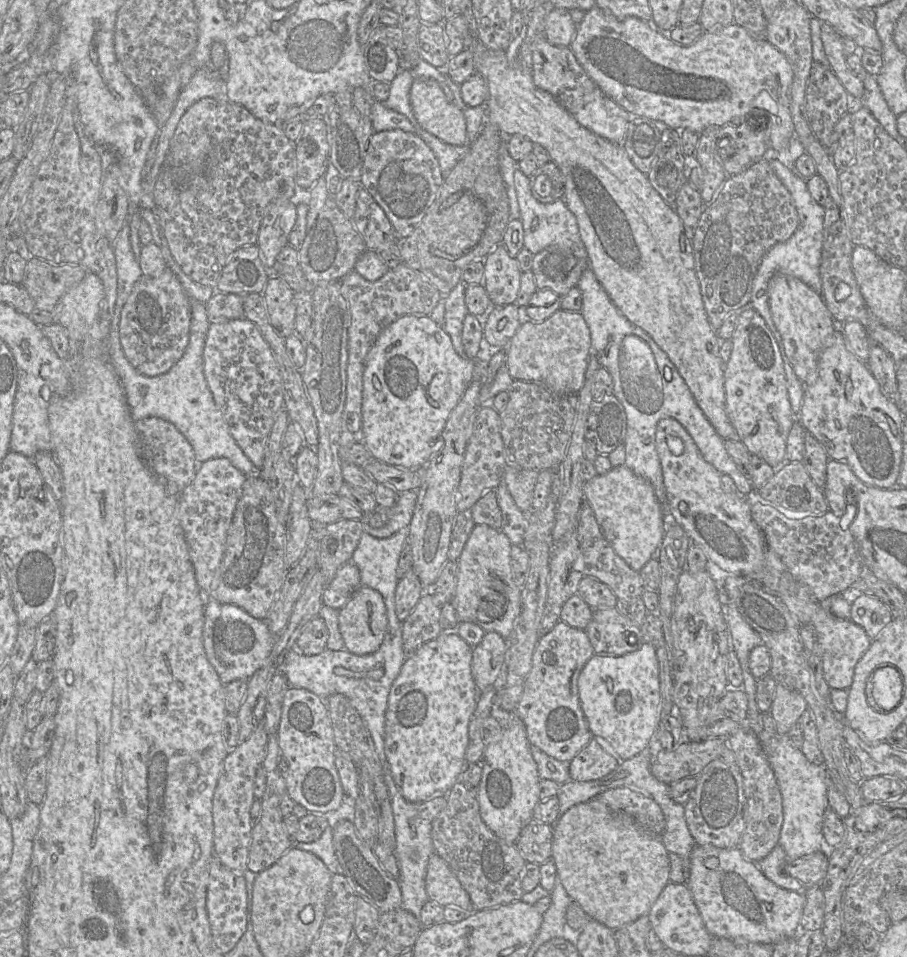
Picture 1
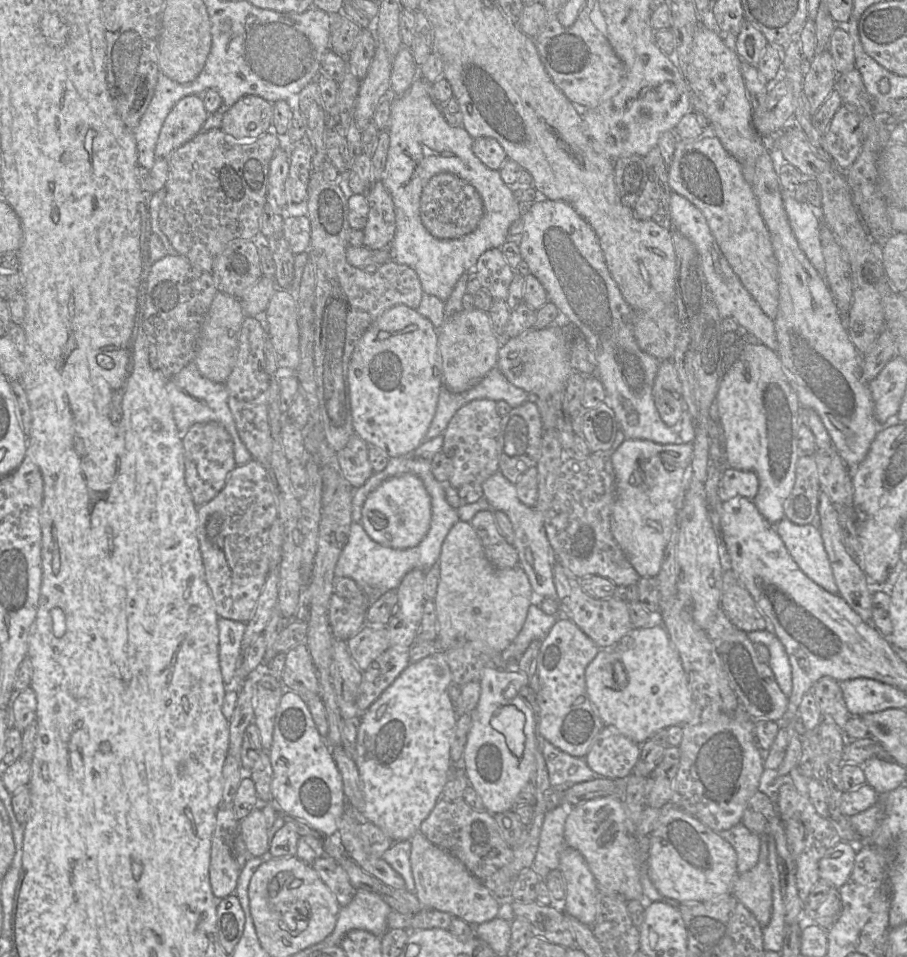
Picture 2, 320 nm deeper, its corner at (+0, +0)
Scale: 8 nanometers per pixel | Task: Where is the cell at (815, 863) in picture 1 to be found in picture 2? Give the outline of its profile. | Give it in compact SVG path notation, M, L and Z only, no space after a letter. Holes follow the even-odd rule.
M843 841L828 849L819 862L820 879L829 881L839 889L851 874L856 853L857 845Z

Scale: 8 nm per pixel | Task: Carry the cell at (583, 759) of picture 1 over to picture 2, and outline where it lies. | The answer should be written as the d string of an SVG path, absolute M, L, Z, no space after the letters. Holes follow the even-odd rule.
M605 726L595 738L585 757L588 766L599 777L626 780L637 764L641 745Z

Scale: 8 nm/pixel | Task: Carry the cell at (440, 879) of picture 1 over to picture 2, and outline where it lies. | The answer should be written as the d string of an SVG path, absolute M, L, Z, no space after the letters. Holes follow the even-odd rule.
M417 833L410 842L415 894L423 909L447 912L470 925L498 917L499 901L457 857L430 842L422 833Z

